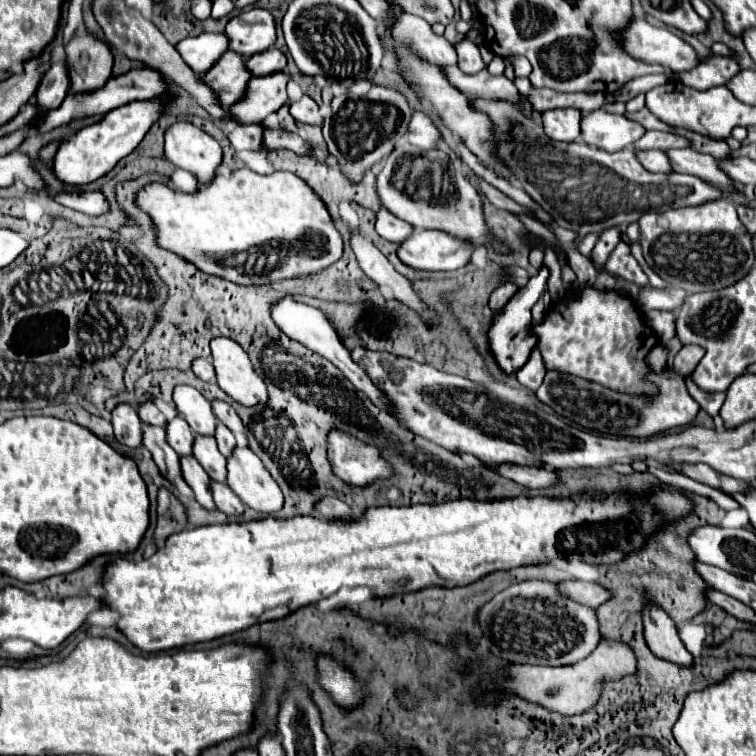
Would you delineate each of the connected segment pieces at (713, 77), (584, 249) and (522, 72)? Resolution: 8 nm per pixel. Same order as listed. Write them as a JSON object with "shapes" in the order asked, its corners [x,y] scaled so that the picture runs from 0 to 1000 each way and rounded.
{"shapes":[[[[938,74],[935,79],[927,79],[917,93],[893,98],[893,103],[919,119],[938,119],[962,111],[975,95],[978,85],[972,79],[962,79],[956,74]]],[[[780,308],[778,310],[767,321],[765,331],[766,333],[776,340],[782,339],[783,329],[786,328],[792,310],[791,308]]],[[[676,74],[673,79],[679,85],[679,93],[681,93],[681,101],[684,103],[702,98],[702,85],[700,85],[700,79],[694,74]]]]}

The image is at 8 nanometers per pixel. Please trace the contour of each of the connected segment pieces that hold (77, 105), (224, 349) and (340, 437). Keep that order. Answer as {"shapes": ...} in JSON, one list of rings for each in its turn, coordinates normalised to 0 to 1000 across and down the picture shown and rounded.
{"shapes":[[[[189,90],[189,93],[173,93],[163,101],[155,101],[155,103],[147,103],[142,106],[142,111],[120,124],[102,124],[102,127],[89,127],[83,132],[83,138],[73,146],[67,146],[49,167],[49,172],[67,172],[67,169],[75,169],[75,167],[86,167],[91,164],[94,159],[102,159],[102,156],[110,156],[110,153],[120,153],[120,151],[142,151],[147,143],[157,143],[168,135],[176,135],[176,132],[197,132],[197,130],[205,130],[210,127],[216,119],[218,119],[218,108],[213,103],[210,95],[205,93],[197,93],[197,90]]],[[[290,444],[279,450],[282,484],[287,492],[287,508],[319,537],[353,534],[353,508],[335,489],[327,466],[306,447]]],[[[438,571],[435,608],[440,624],[462,640],[480,643],[496,632],[517,630],[517,616],[504,606],[499,593],[475,587],[475,582],[464,582],[448,571]]]]}

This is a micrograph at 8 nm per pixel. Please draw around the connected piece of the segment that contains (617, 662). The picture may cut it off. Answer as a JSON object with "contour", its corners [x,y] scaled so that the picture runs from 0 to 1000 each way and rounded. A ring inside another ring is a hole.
{"contour":[[[795,847],[795,852],[769,876],[755,881],[739,881],[739,884],[724,884],[724,881],[676,881],[676,899],[668,905],[671,913],[679,913],[681,918],[692,921],[700,929],[716,931],[726,939],[742,942],[747,947],[774,942],[787,931],[792,923],[792,905],[798,899],[816,899],[821,894],[840,889],[840,865],[835,857],[824,849],[803,849]]]}

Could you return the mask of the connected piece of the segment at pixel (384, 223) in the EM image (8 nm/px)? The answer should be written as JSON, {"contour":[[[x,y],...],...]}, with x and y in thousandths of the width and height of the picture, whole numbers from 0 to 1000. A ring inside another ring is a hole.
{"contour":[[[504,275],[504,278],[499,280],[496,304],[499,304],[499,310],[507,312],[509,317],[515,317],[515,320],[528,320],[528,323],[530,323],[533,317],[538,317],[538,315],[544,312],[546,299],[538,296],[538,294],[533,294],[530,288],[520,286],[512,275]]]}

